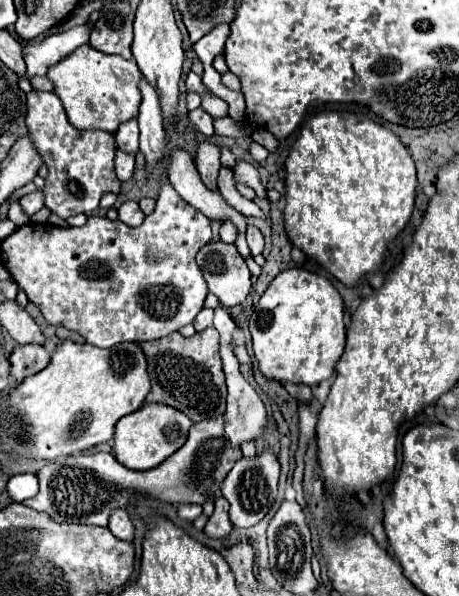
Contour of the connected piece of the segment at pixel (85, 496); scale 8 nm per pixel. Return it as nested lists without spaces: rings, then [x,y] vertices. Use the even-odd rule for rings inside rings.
[[[217,417],[217,419],[209,419],[193,425],[185,445],[179,451],[175,451],[175,455],[165,459],[159,467],[149,471],[131,471],[121,463],[117,463],[117,459],[111,453],[93,453],[93,455],[77,455],[77,457],[71,455],[63,463],[47,463],[43,469],[37,471],[39,493],[33,499],[27,499],[23,503],[27,507],[33,507],[35,511],[49,513],[57,523],[85,523],[85,525],[107,527],[109,515],[115,509],[125,509],[127,505],[131,505],[137,491],[151,499],[157,499],[161,503],[171,503],[171,505],[179,505],[179,503],[203,505],[207,499],[219,497],[221,483],[227,477],[229,469],[233,469],[233,463],[237,459],[241,459],[241,449],[233,451],[233,447],[229,447],[229,441],[221,431],[221,417]]]

